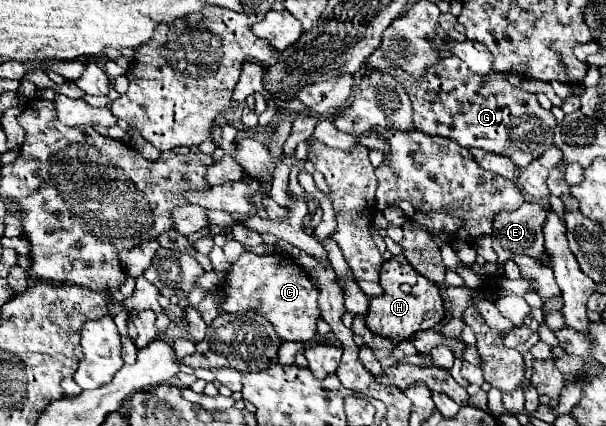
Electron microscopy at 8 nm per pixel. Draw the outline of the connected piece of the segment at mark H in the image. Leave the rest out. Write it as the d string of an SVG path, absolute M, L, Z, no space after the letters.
M396 255L390 261L382 263L380 287L384 289L384 293L378 297L370 297L370 307L366 313L366 325L372 333L390 337L392 341L400 343L404 339L410 339L410 335L420 329L432 329L444 317L438 285L420 275L402 255Z

